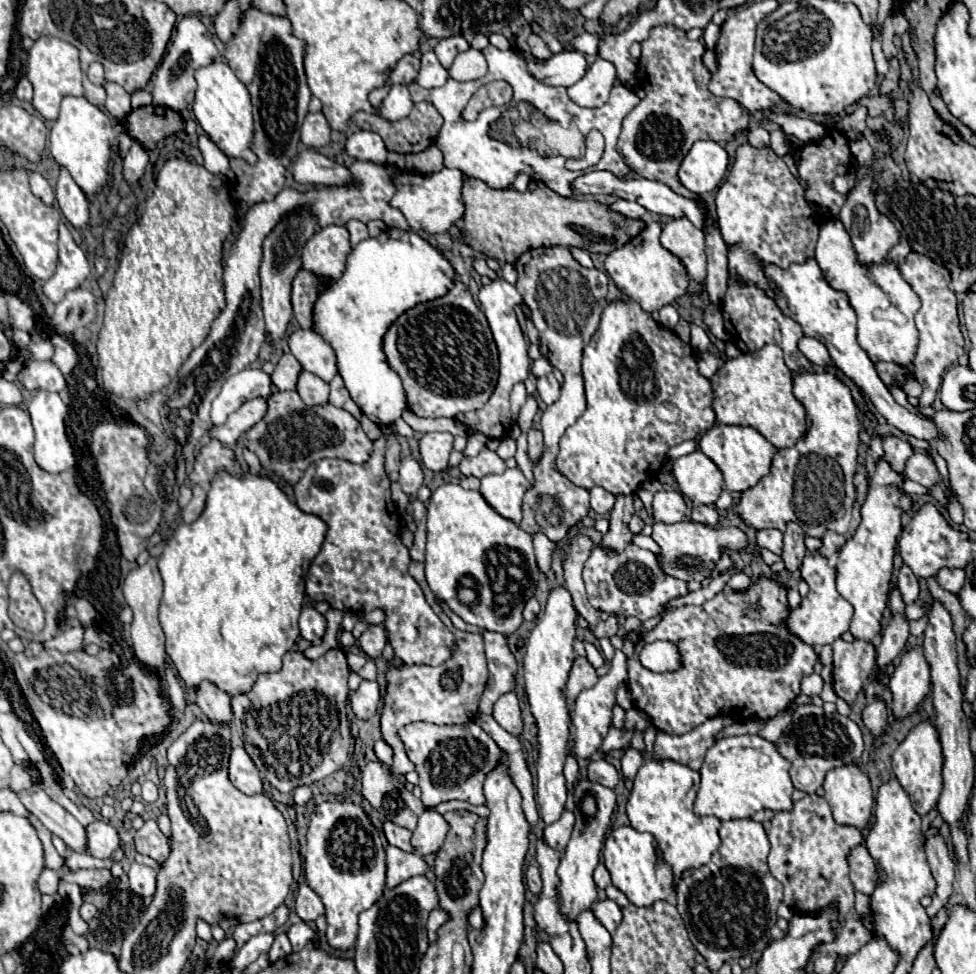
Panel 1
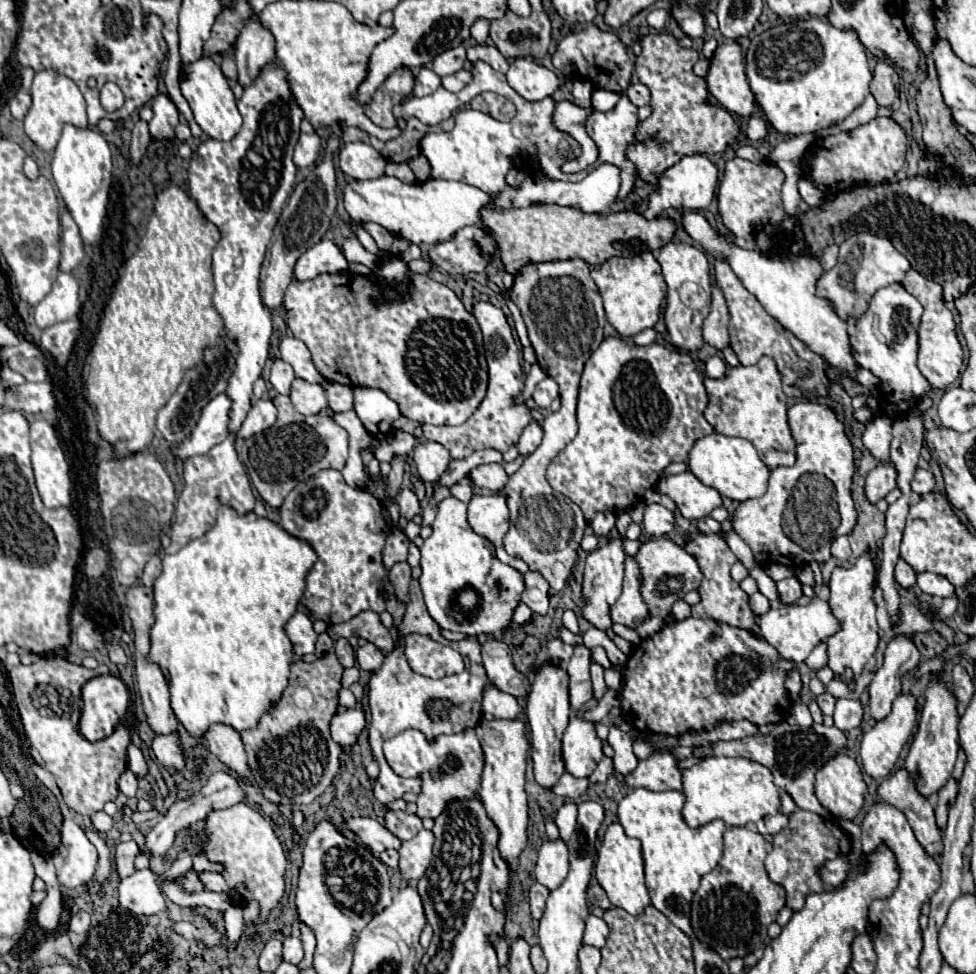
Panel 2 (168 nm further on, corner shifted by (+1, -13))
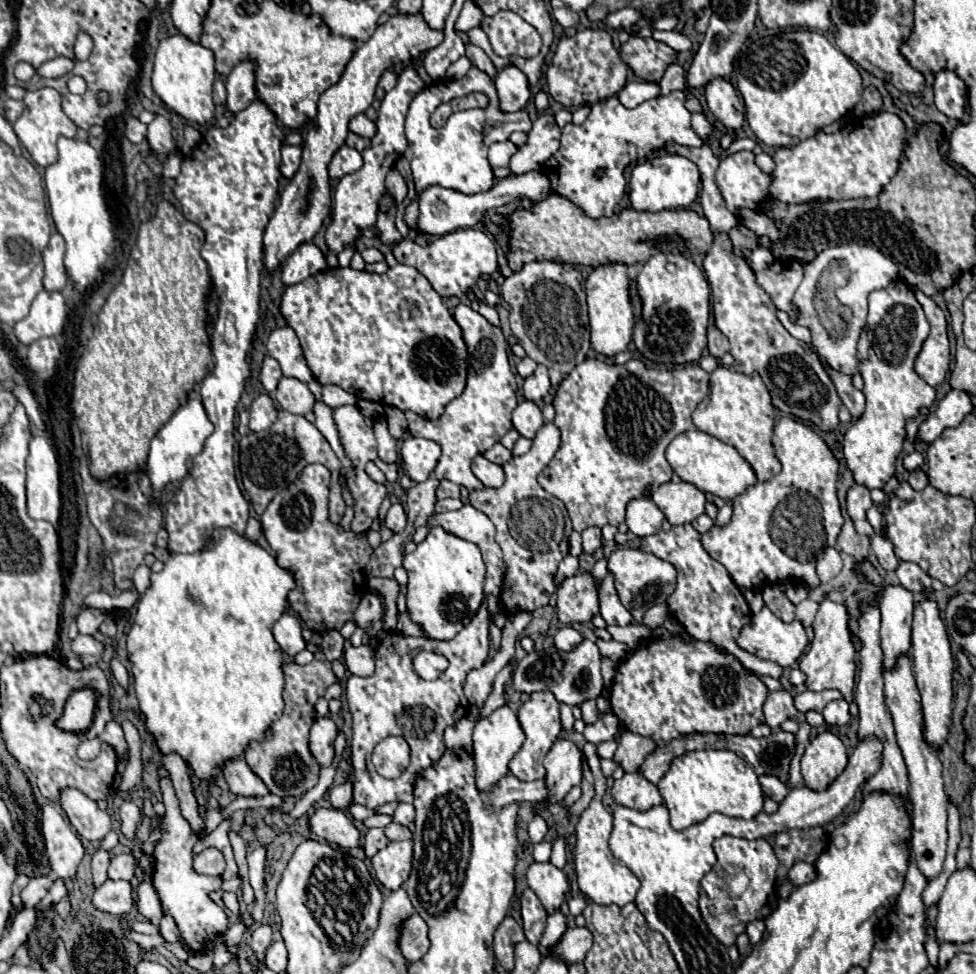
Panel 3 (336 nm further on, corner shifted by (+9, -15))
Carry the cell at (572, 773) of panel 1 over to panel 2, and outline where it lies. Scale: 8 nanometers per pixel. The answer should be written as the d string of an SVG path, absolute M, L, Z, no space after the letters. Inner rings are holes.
M573 802L569 804L563 804L555 816L555 824L559 826L559 832L561 832L561 838L563 842L567 844L571 834L575 832L575 826L577 826L577 806Z

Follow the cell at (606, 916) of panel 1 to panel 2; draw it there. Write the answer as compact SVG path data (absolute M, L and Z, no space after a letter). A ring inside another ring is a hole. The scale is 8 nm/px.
M589 914L589 916L587 916L587 922L585 922L583 944L595 946L595 948L603 948L605 942L607 942L607 934L609 934L609 928L607 928L607 924L603 922L603 918L597 918L597 916Z

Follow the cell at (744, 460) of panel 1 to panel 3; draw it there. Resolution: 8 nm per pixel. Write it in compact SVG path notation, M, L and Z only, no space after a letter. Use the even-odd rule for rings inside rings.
M691 430L691 432L679 434L667 446L667 460L681 480L697 486L703 492L719 496L723 500L737 498L739 494L747 492L747 488L757 482L755 472L749 466L749 462L731 444L725 444L701 430Z

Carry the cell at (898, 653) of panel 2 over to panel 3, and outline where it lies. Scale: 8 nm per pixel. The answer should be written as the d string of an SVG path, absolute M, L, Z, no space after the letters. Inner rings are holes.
M887 586L881 596L881 650L883 670L893 670L897 660L911 650L913 594L903 586Z

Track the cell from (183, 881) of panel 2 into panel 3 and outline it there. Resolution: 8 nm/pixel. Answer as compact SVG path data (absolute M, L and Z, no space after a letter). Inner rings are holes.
M167 776L159 778L161 784L161 794L163 794L163 804L167 808L165 816L163 816L163 826L165 826L165 834L163 840L157 844L155 848L155 874L153 874L153 886L161 898L161 906L167 914L171 914L181 930L183 942L195 950L195 952L203 952L203 944L207 940L211 940L217 934L225 932L227 926L227 916L225 912L209 898L211 892L219 892L221 890L221 878L213 878L213 876L203 876L193 872L191 868L191 848L197 842L197 836L193 836L189 822L183 818L181 810L179 810L179 800L177 794L173 790L173 784Z

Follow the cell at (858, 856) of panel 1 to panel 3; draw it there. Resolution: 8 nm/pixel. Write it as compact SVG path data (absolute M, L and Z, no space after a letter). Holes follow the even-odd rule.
M799 862L791 868L789 872L789 880L795 884L795 886L801 886L801 884L807 884L807 882L813 882L817 878L817 870L813 864L807 864L807 862Z

